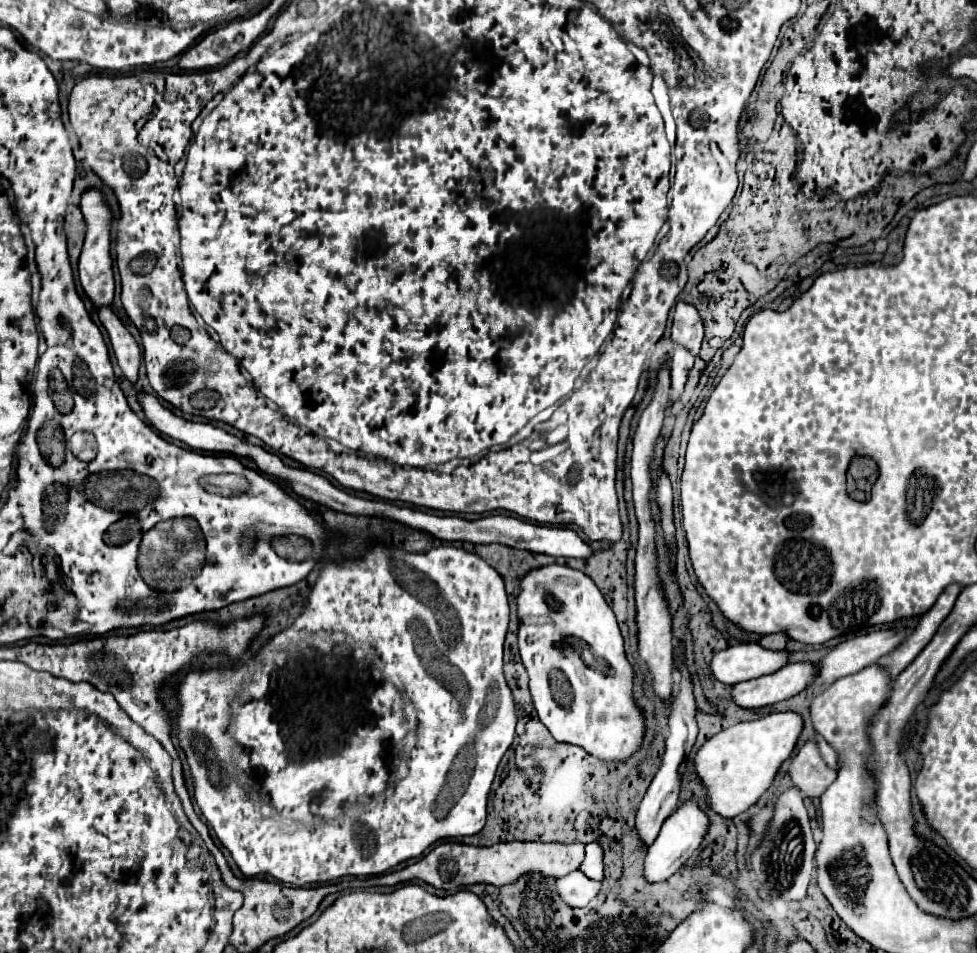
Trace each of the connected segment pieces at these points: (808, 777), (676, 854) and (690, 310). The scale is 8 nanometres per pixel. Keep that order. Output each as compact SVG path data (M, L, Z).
M808 741L794 757L790 765L790 777L806 797L818 797L834 783L836 771L822 759L818 743Z
M686 799L678 805L678 809L662 823L662 829L658 833L658 839L648 847L646 863L644 863L644 877L654 883L654 881L664 881L670 875L674 875L700 847L704 841L706 833L710 827L708 815L702 811L702 807L696 803L696 799Z
M678 301L676 311L674 311L670 339L676 345L686 347L692 355L698 355L702 335L704 335L704 327L702 327L702 319L700 319L696 307L692 307L684 301Z

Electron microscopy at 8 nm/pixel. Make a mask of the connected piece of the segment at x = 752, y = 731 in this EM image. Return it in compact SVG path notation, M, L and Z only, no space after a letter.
M784 711L770 713L758 721L732 725L706 741L696 753L694 763L696 773L708 787L712 809L722 817L736 817L748 811L770 789L778 769L792 755L802 729L802 715L794 711Z

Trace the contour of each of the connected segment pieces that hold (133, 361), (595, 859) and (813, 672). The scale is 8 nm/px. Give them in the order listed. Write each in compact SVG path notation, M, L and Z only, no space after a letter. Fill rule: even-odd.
M108 305L98 309L98 317L100 317L100 323L104 325L104 329L108 331L108 337L110 337L110 343L112 343L120 369L134 383L138 377L138 367L142 363L140 345L134 341L134 337L126 331L122 321L114 315L114 311Z
M598 843L586 845L586 857L580 865L580 871L584 871L590 879L602 879L604 877L604 851Z
M790 663L772 675L734 685L732 697L740 707L766 707L790 699L818 679L818 663Z

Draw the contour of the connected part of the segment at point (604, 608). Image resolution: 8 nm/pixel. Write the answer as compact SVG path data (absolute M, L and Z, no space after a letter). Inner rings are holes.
M566 565L530 571L522 579L518 617L518 647L530 677L532 701L552 737L580 745L588 755L610 763L638 753L644 743L646 715L634 699L634 667L626 659L616 617L596 583Z

